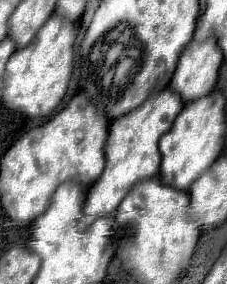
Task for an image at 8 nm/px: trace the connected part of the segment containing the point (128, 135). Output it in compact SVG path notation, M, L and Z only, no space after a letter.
M170 88L162 90L160 94L150 96L138 110L132 110L130 114L118 118L110 126L110 136L106 142L106 166L102 176L88 188L86 202L82 208L82 222L88 224L88 220L96 220L102 216L112 216L122 202L122 198L132 190L136 182L148 180L158 174L160 168L160 150L158 140L162 134L170 130L174 124L174 118L180 114L184 102L174 94Z

